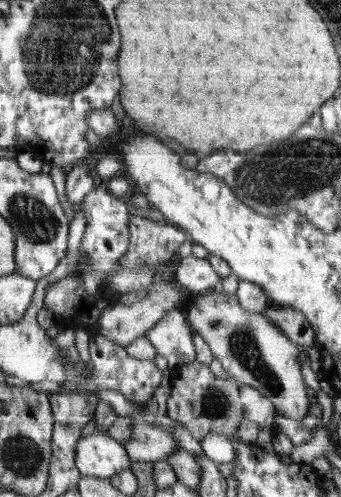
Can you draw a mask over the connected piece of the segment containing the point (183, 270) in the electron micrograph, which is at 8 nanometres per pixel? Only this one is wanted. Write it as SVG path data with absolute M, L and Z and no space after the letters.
M195 256L180 258L176 280L194 296L205 294L222 284L219 273L213 269L208 260L198 261Z

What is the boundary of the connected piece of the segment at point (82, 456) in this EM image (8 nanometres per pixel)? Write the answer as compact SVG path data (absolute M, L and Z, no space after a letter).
M94 432L78 442L76 455L80 472L85 476L111 479L113 475L132 468L125 444L119 444L106 432Z

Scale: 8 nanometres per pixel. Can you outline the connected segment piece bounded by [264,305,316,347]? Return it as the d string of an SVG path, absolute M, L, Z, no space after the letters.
M274 305L264 312L271 321L277 323L277 327L289 337L293 343L299 346L311 346L315 343L315 331L309 323L309 319L293 307L291 308L277 308Z

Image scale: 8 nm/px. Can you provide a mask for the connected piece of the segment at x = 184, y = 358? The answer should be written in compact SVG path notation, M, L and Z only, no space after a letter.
M185 310L169 311L155 328L145 336L158 349L158 354L168 361L168 368L176 373L186 364L197 360L195 333L187 320Z

